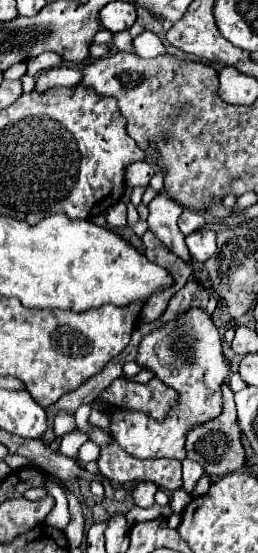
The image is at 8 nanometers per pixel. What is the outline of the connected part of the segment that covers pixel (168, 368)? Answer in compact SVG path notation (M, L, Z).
M192 309L180 319L170 321L162 329L146 335L138 349L136 363L146 369L152 369L160 381L166 381L166 385L174 387L180 393L180 401L168 413L164 423L158 423L156 419L150 419L148 415L138 411L114 409L108 433L132 457L138 459L174 457L182 461L186 457L184 441L190 427L194 427L196 423L206 423L218 417L218 413L222 411L220 385L228 377L228 369L224 365L218 329L202 309Z

